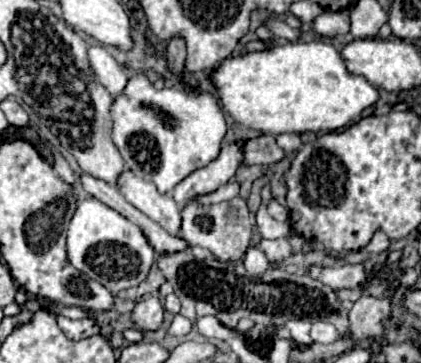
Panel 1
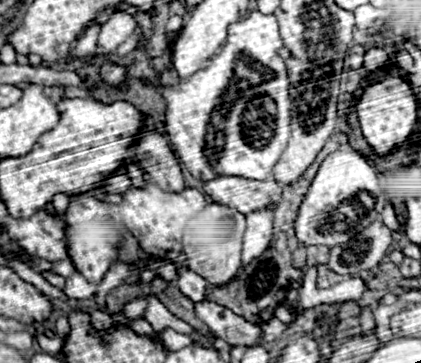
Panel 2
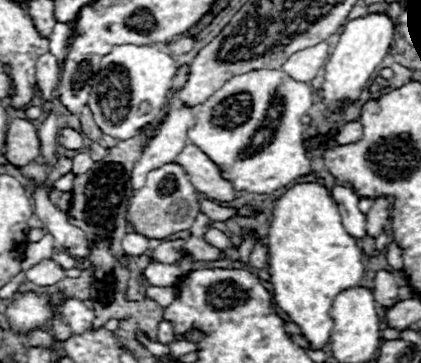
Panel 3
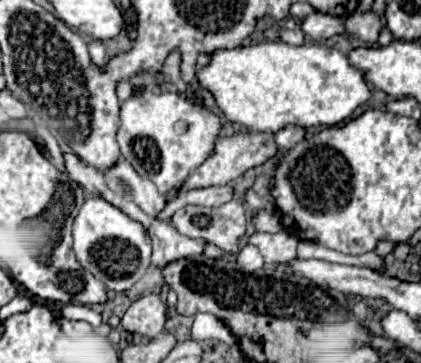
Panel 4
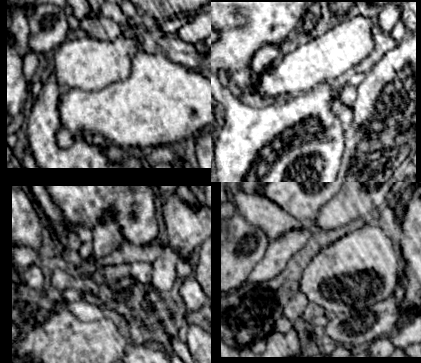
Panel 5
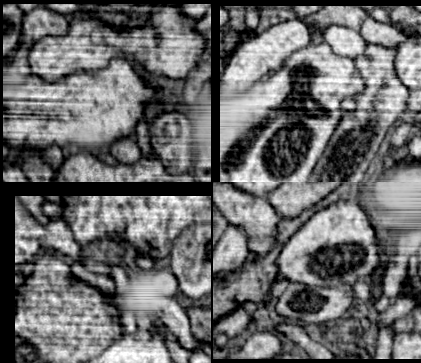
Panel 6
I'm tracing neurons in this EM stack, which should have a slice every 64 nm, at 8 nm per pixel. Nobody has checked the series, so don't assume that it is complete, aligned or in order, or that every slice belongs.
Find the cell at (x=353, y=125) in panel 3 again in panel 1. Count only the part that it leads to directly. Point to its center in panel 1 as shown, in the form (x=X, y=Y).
(x=175, y=55)

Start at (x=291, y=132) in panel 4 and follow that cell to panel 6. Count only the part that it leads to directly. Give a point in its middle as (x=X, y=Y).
(x=126, y=151)

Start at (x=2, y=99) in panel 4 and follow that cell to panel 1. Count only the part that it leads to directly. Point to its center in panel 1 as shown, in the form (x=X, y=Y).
(x=14, y=115)

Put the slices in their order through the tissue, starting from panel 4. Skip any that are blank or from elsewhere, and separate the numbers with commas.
4, 1, 3, 5, 2, 6

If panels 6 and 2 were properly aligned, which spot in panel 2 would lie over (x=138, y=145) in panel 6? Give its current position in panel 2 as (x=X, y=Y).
(x=125, y=174)

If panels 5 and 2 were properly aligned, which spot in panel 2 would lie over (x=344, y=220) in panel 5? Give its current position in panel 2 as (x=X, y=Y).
(x=305, y=159)

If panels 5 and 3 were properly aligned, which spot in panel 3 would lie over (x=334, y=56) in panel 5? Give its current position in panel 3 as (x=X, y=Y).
(x=350, y=65)

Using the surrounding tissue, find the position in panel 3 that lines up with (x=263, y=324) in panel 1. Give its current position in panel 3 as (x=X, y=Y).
(x=76, y=255)

